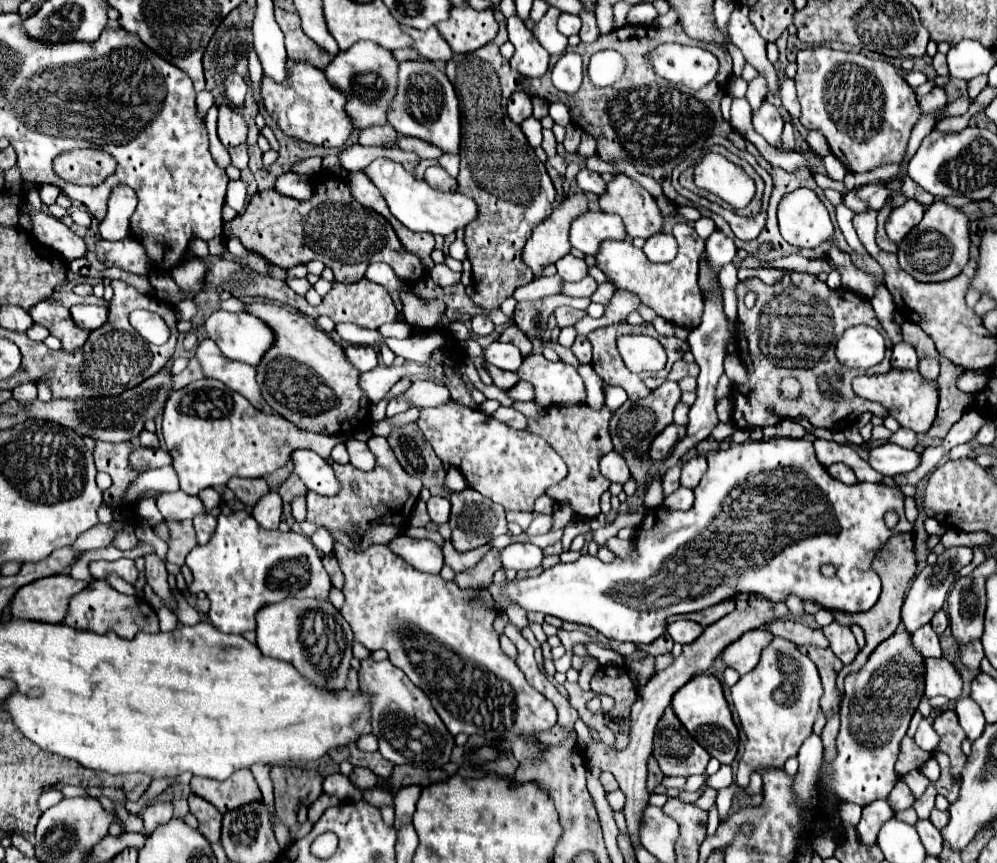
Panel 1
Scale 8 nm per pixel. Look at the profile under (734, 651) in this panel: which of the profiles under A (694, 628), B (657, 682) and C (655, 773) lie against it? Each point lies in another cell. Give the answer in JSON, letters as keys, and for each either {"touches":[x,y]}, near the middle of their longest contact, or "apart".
{"A":"apart","B":{"touches":[739,638]},"C":"apart"}

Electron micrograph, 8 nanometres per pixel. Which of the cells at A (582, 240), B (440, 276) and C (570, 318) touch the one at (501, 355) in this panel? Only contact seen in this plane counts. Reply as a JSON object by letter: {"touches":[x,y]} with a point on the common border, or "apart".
{"A":"apart","B":"apart","C":"apart"}

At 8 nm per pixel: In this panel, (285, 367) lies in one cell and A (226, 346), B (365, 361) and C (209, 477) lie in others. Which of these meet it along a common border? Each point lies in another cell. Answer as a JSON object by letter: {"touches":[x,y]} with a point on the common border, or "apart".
{"A":{"touches":[270,328]},"B":{"touches":[350,361]},"C":{"touches":[310,431]}}

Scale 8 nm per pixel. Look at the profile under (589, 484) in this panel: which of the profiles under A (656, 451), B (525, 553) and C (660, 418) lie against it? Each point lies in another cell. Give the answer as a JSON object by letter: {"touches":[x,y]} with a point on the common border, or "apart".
{"A":"apart","B":"apart","C":{"touches":[609,432]}}

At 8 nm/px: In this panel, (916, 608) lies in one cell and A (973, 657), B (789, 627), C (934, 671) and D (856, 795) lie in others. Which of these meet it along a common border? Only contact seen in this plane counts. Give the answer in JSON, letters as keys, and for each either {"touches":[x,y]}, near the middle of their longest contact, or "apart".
{"A":"apart","B":"apart","C":"apart","D":{"touches":[906,629]}}

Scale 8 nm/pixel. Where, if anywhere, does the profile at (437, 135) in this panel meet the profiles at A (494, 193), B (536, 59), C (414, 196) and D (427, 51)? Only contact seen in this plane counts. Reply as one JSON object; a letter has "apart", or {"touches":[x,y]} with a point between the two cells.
{"A":{"touches":[458,104]},"B":"apart","C":"apart","D":{"touches":[430,60]}}

